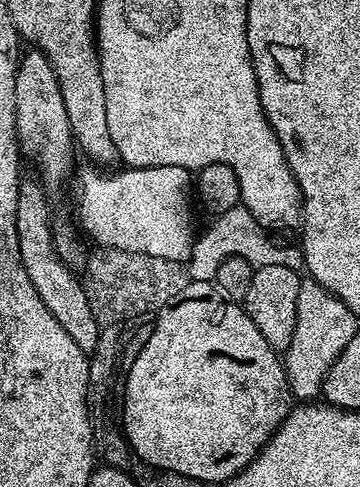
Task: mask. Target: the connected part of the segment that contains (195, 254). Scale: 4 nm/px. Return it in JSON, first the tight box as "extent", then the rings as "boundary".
{"extent":[189,206,304,281],"boundary":[[[242,206],[231,208],[227,212],[218,213],[212,220],[215,221],[204,232],[202,229],[198,233],[191,251],[189,261],[191,280],[214,281],[221,262],[225,262],[230,256],[245,258],[245,262],[249,262],[255,268],[261,266],[289,266],[299,270],[304,267],[302,247],[286,248],[283,244],[274,244],[267,237],[270,236],[268,229],[261,227],[257,222],[257,218],[253,218],[253,214],[249,214],[247,208]]]}

